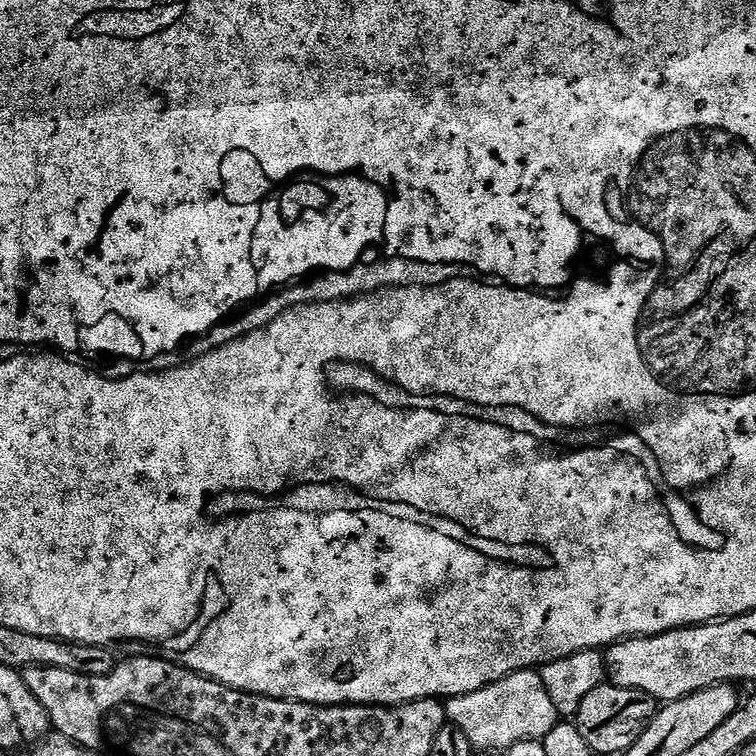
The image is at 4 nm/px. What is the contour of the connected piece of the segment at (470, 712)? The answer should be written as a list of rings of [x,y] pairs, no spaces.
[[[524,669],[512,672],[498,682],[484,686],[482,690],[471,691],[470,694],[452,696],[445,701],[445,719],[452,723],[470,740],[473,749],[505,751],[516,742],[522,740],[541,740],[560,722],[560,715],[537,669]]]

